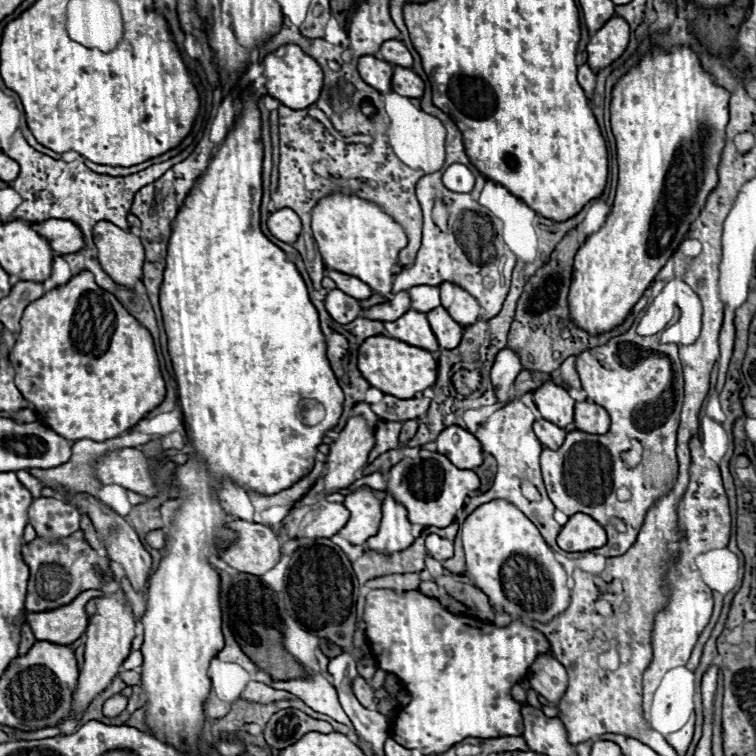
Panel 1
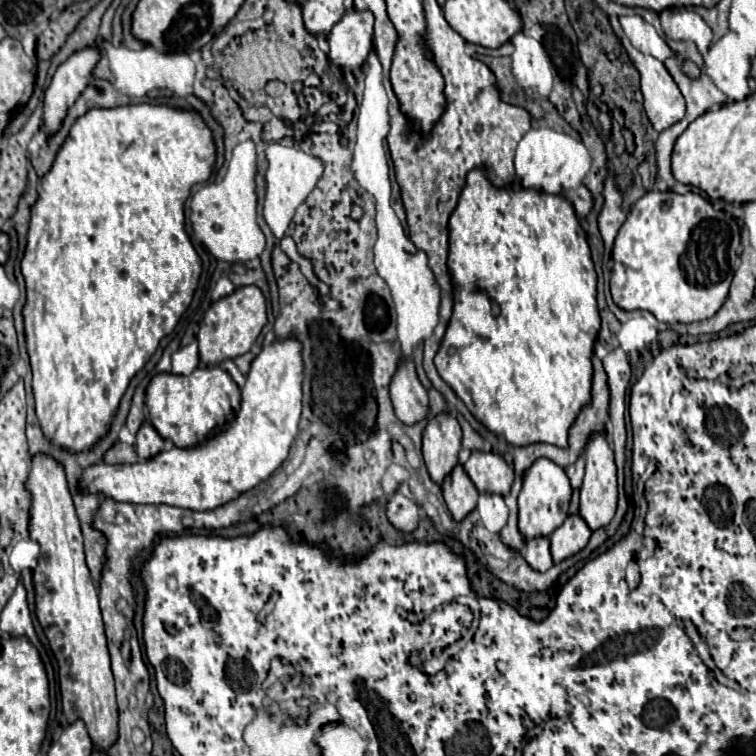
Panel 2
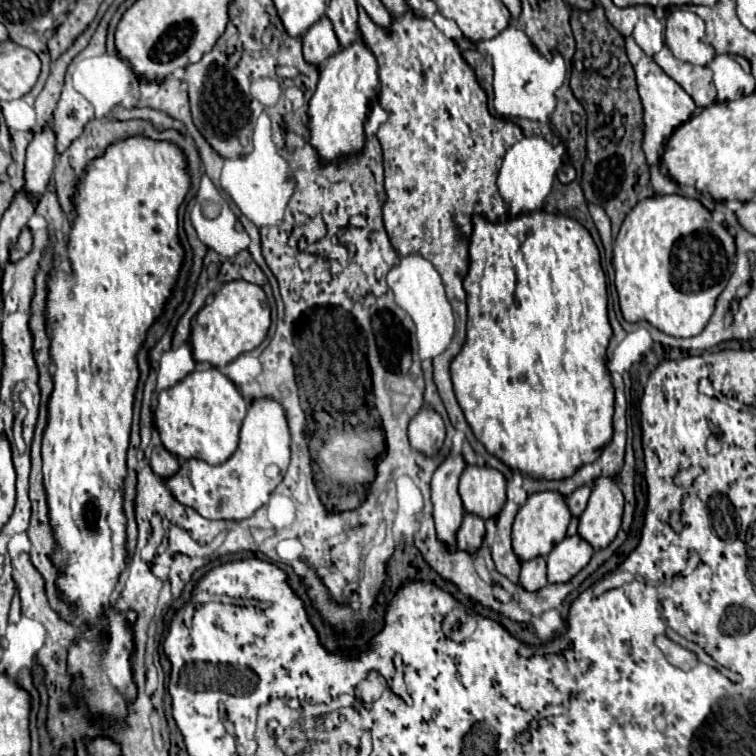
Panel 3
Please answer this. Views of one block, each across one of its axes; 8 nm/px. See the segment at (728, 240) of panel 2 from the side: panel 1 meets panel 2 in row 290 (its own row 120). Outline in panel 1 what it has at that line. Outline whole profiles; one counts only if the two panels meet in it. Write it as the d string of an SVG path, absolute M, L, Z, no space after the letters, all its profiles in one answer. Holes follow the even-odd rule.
M654 48L614 86L610 122L618 146L618 188L606 224L582 244L574 258L568 316L578 328L596 336L620 326L644 290L650 288L648 284L652 284L654 276L676 252L690 224L704 208L708 194L718 184L718 162L728 124L728 98L728 92L702 70L698 56L690 48L678 48L670 54Z

